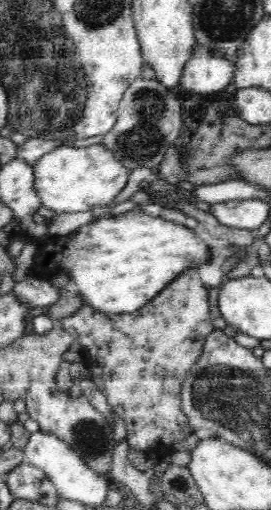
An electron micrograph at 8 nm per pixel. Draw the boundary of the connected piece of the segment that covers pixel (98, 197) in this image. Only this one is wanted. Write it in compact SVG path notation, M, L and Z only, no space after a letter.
M103 143L88 147L61 145L33 164L34 189L42 206L63 212L83 212L109 204L123 190L131 171Z

